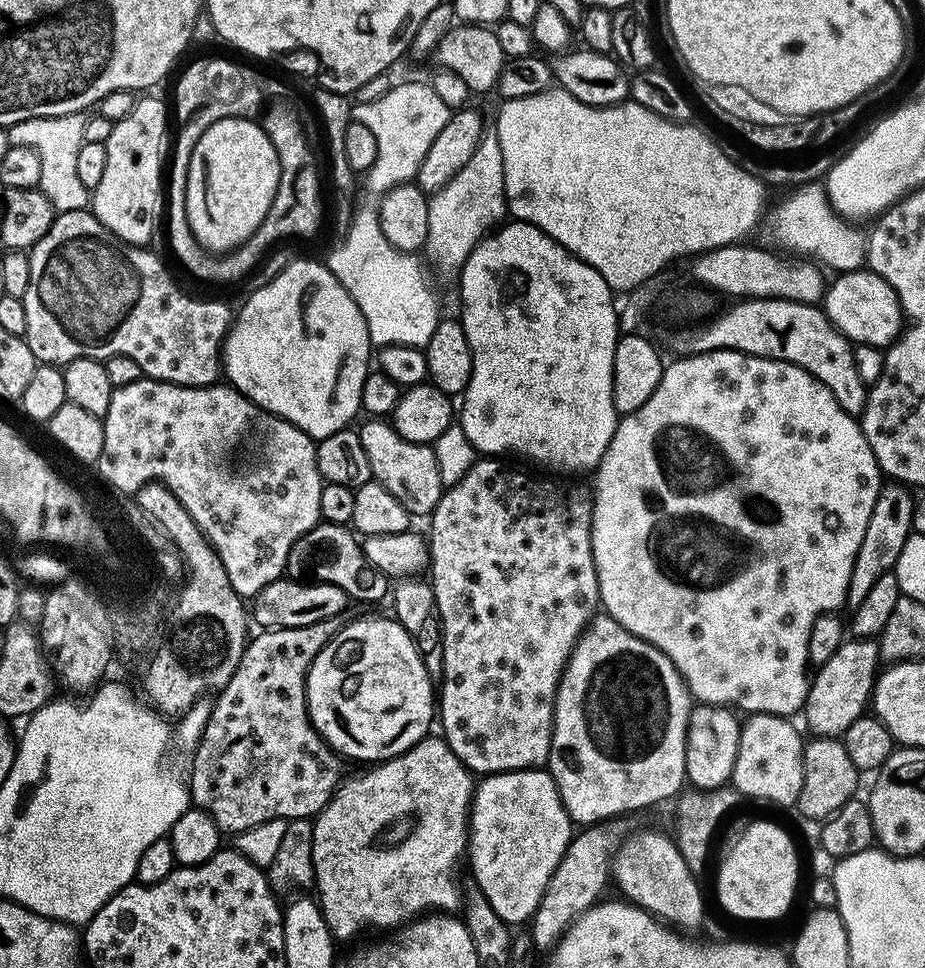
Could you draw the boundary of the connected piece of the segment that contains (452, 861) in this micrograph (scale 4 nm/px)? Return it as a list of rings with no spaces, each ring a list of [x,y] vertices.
[[[429,734],[402,754],[392,760],[377,763],[369,767],[369,772],[361,776],[352,776],[343,781],[332,793],[332,801],[321,810],[313,823],[313,874],[315,876],[314,892],[322,914],[326,918],[326,926],[330,926],[330,934],[337,942],[352,940],[363,928],[389,928],[395,930],[412,923],[425,914],[456,914],[461,911],[465,902],[465,889],[460,889],[460,859],[465,859],[468,850],[468,833],[470,831],[470,813],[474,795],[474,776],[467,766],[450,750],[443,738]]]

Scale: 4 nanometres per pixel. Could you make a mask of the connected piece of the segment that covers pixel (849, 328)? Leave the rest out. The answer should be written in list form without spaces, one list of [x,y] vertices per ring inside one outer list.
[[[871,270],[840,272],[837,280],[824,290],[822,307],[828,321],[834,325],[853,345],[868,344],[881,350],[896,343],[906,324],[904,307],[896,291],[878,273]]]

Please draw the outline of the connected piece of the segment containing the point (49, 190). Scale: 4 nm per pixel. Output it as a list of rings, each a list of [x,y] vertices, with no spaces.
[[[77,114],[74,116],[61,116],[47,120],[30,120],[23,125],[22,131],[26,135],[26,143],[36,149],[44,163],[44,179],[42,191],[44,197],[52,203],[57,213],[69,212],[70,210],[82,210],[90,204],[90,189],[82,184],[78,178],[75,166],[78,163],[78,154],[85,140],[83,130],[85,117]]]

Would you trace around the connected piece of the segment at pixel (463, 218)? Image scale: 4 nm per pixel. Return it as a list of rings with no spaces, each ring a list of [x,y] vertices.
[[[494,128],[485,131],[470,162],[442,190],[429,197],[427,210],[428,234],[424,247],[425,259],[430,264],[432,262],[440,271],[453,275],[464,265],[478,242],[497,227],[508,212],[501,144]]]

